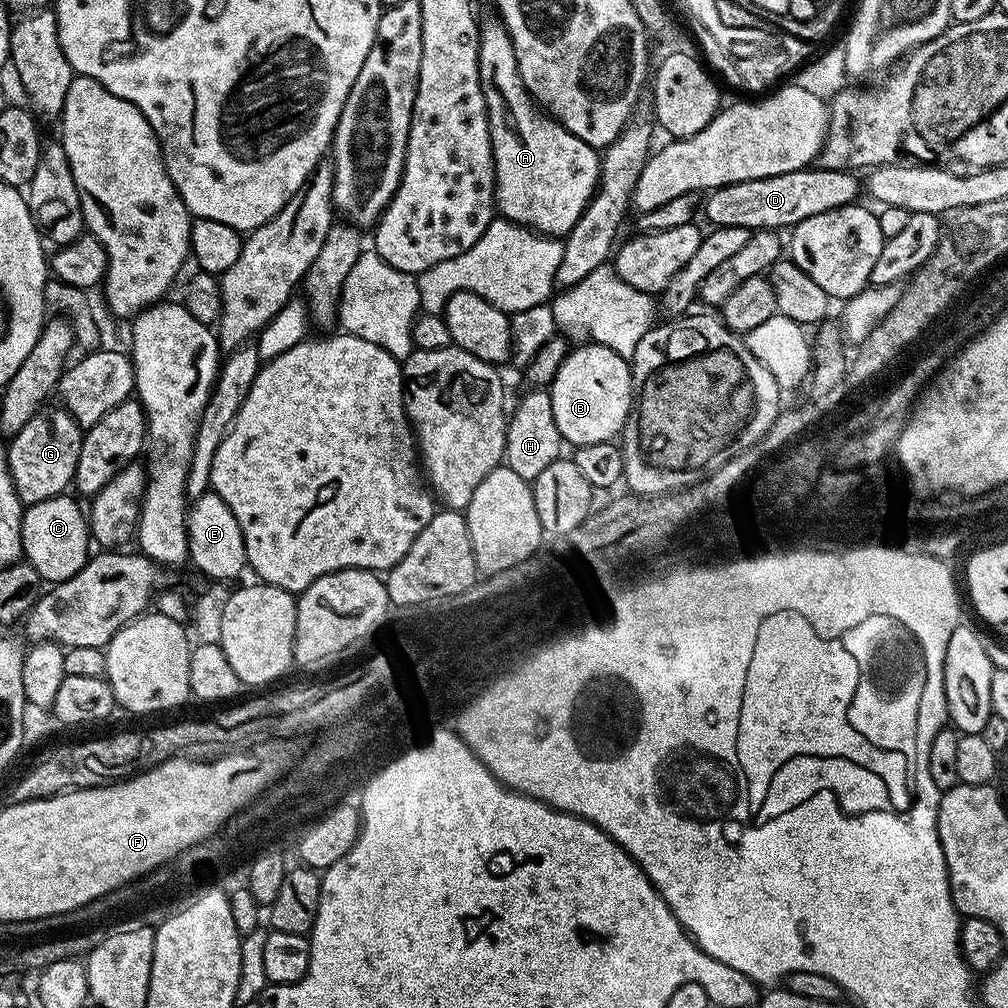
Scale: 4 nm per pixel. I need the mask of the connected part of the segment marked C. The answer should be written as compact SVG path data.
M68 494L48 498L46 501L34 502L24 509L22 518L22 550L23 559L34 570L38 570L41 581L49 585L66 582L66 578L74 578L82 566L90 559L88 544L88 517L85 509L80 509L79 499L71 500Z

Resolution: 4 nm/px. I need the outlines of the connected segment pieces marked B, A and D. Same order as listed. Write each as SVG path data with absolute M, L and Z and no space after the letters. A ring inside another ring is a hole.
M584 342L581 348L573 347L564 357L562 366L556 372L550 385L553 402L553 418L560 431L560 437L569 445L589 444L590 442L615 441L624 431L624 423L632 409L632 370L629 361L614 354L602 344Z
M499 19L480 24L478 74L488 110L499 215L545 236L567 236L600 187L601 153L538 107L518 74L512 39Z
M809 166L786 174L774 174L770 178L734 182L721 188L714 188L707 193L705 200L708 201L705 204L703 201L702 212L708 215L709 225L718 228L742 226L749 230L788 230L806 218L814 218L814 214L826 214L826 210L834 210L853 203L859 197L856 195L862 192L862 184L852 176L855 175L851 171L835 172L829 168Z

